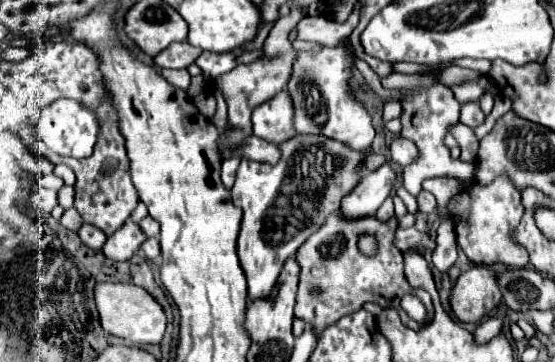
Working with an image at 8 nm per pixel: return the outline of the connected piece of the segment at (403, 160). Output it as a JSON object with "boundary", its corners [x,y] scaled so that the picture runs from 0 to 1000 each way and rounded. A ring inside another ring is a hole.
{"boundary":[[[712,381],[705,392],[705,442],[719,459],[737,459],[737,448],[751,442],[751,403],[730,381]]]}

